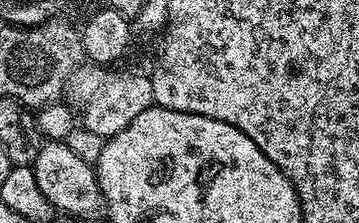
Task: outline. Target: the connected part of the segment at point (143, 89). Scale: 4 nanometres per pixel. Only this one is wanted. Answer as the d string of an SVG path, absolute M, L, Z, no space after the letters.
M81 63L79 67L74 71L74 75L72 76L71 79L68 80L68 87L66 90L66 97L69 102L77 110L78 108L81 109L82 112L84 112L84 121L82 121L83 128L89 129L90 131L97 132L98 135L100 135L102 138L110 138L113 137L114 135L118 135L118 131L126 131L126 127L130 127L130 123L134 123L134 119L138 119L138 115L142 115L142 111L146 111L147 109L153 108L154 102L152 99L152 78L151 76L144 75L144 77L135 77L134 74L132 73L112 73L116 71L109 71L105 66L103 65L93 65L91 63Z

